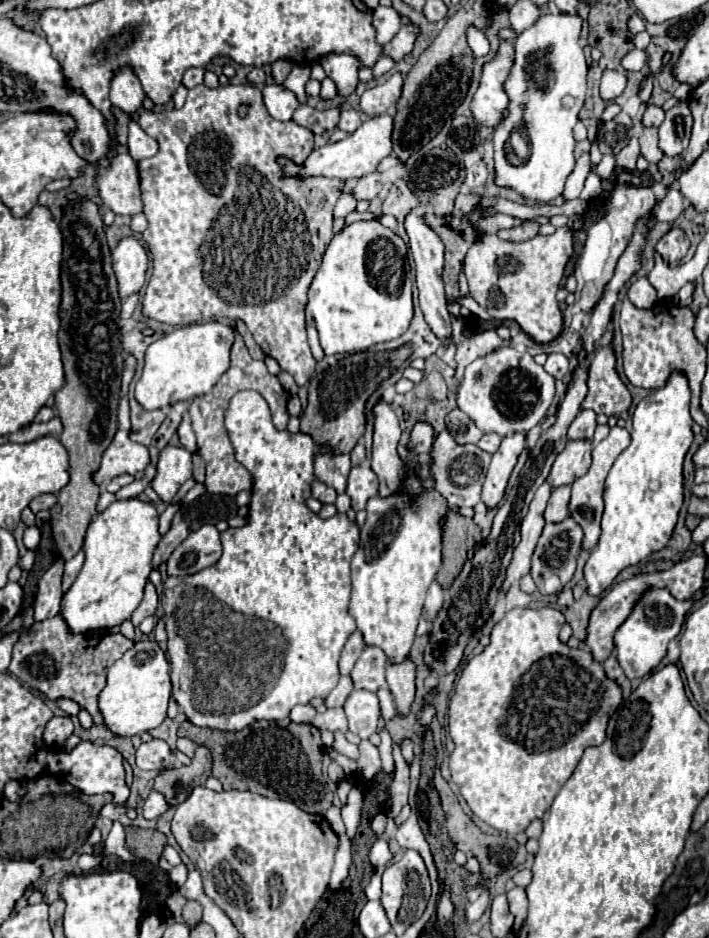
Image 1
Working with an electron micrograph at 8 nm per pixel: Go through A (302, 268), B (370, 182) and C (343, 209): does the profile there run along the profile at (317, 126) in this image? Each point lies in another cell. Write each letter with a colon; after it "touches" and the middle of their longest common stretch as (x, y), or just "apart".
A: touches (303, 126)
B: apart
C: apart

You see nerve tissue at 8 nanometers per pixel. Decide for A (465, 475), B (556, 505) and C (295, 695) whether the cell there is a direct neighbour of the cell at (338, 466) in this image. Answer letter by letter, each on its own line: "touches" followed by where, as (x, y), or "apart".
A: apart
B: apart
C: touches (313, 464)

